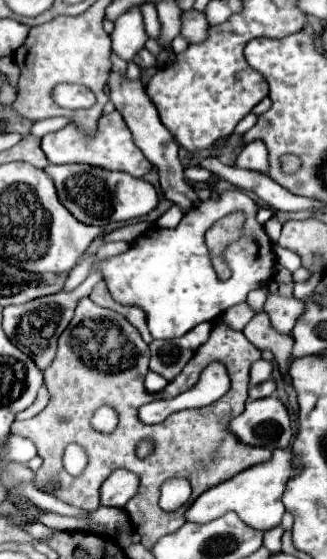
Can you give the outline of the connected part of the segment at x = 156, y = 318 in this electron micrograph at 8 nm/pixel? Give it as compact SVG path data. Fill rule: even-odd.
M235 189L221 193L219 201L209 199L191 207L191 211L185 211L185 217L175 229L147 229L131 243L127 253L111 257L99 265L113 299L123 305L129 303L141 307L147 313L147 325L153 339L175 339L203 321L217 319L229 307L243 303L249 291L265 287L265 313L269 315L273 329L283 335L291 335L293 325L303 313L303 301L295 297L281 297L269 291L277 261L273 255L273 243L269 243L269 235L255 219L257 211L257 203L243 191ZM233 211L245 211L247 221L243 237L225 251L229 269L233 273L227 281L221 281L205 247L205 231L213 227L217 219Z

